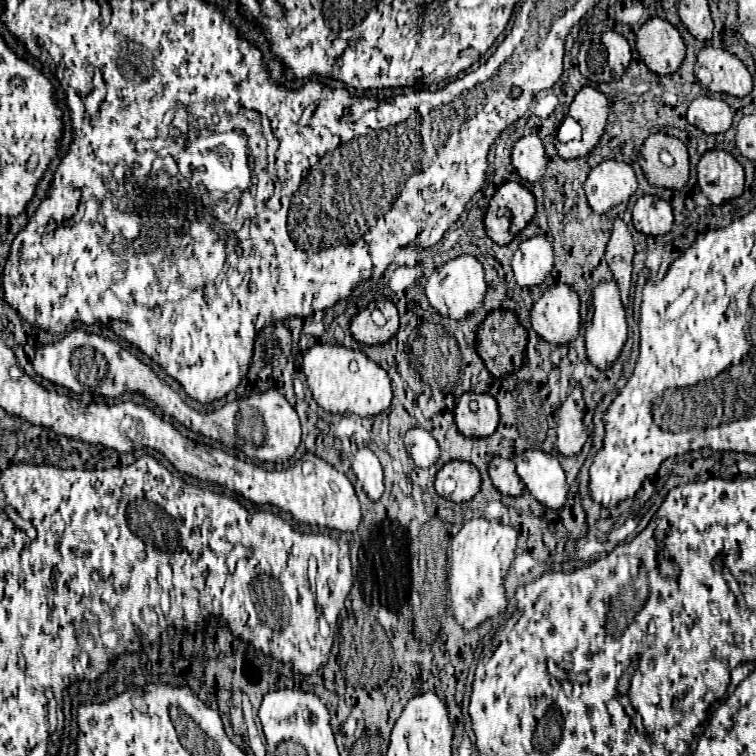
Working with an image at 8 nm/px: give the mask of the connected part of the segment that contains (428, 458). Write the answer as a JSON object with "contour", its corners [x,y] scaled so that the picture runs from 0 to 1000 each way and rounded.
{"contour":[[[548,565],[537,573],[534,591],[545,602],[548,612],[558,620],[571,618],[582,604],[582,591],[577,581],[563,567],[556,567],[556,565]]]}

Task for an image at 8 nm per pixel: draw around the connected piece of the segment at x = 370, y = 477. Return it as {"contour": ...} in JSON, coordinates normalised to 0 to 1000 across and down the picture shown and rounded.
{"contour":[[[479,591],[468,610],[466,610],[466,623],[471,626],[474,636],[479,639],[484,655],[492,663],[500,663],[508,652],[508,628],[505,628],[505,615],[500,610],[500,604],[487,594]]]}

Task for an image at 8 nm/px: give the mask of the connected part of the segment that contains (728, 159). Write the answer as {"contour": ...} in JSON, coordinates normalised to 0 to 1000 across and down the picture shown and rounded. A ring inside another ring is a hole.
{"contour":[[[944,197],[923,216],[923,245],[942,271],[958,271],[984,253],[984,224],[960,200]]]}

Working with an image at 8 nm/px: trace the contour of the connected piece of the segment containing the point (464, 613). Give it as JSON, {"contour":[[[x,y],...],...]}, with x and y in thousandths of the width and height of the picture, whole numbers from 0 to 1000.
{"contour":[[[622,687],[598,713],[593,779],[603,821],[616,832],[630,832],[635,824],[661,813],[672,803],[667,769],[680,742],[683,700],[659,689]]]}

